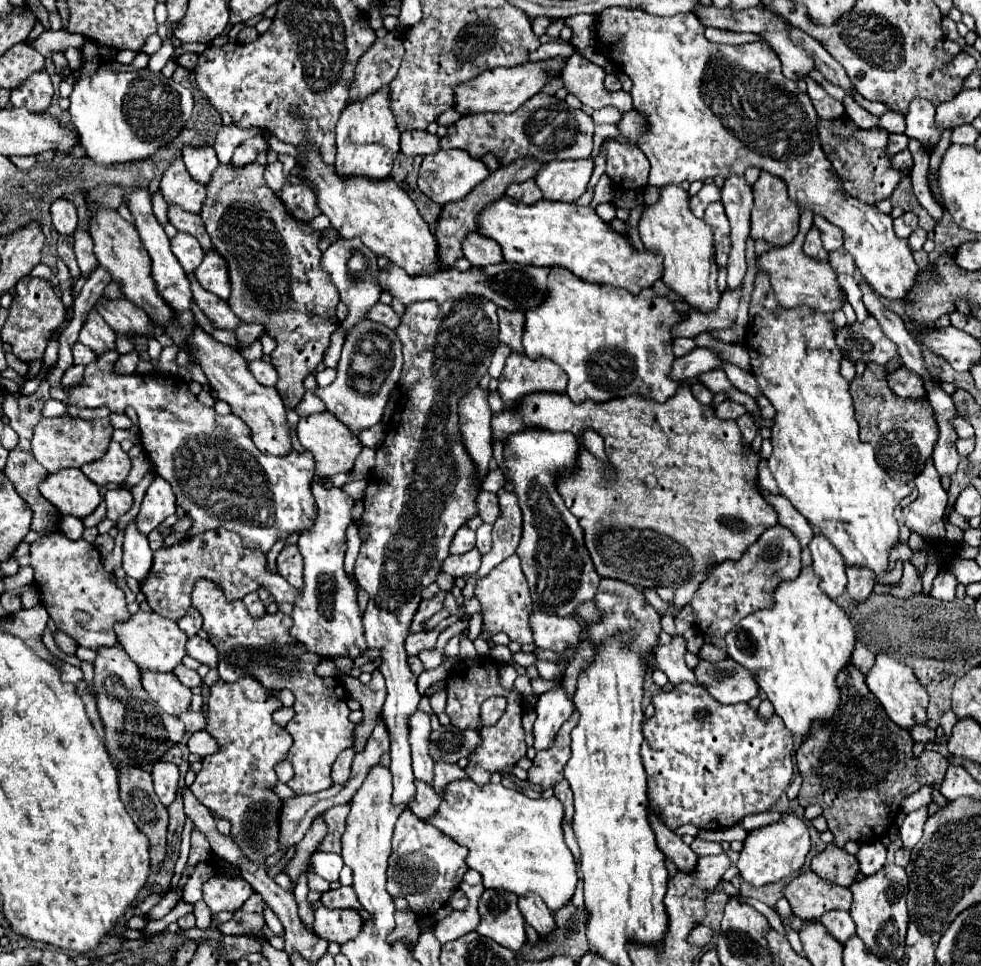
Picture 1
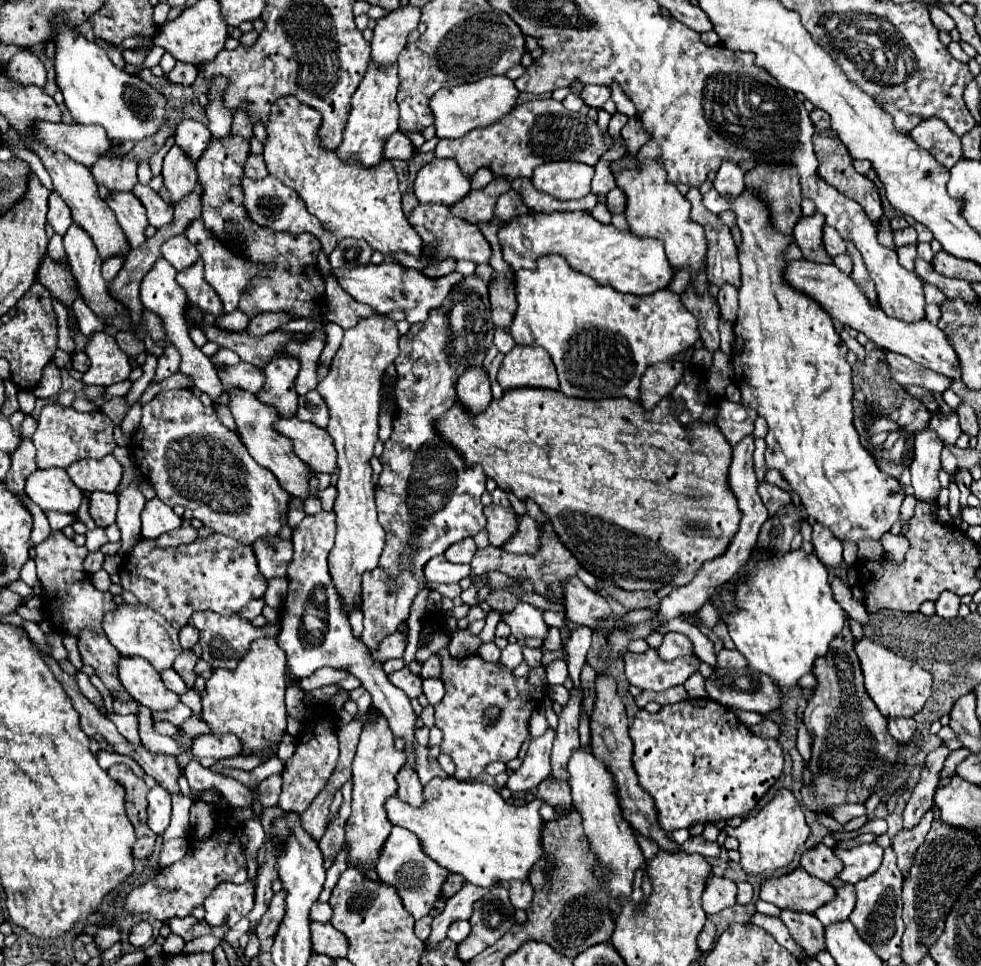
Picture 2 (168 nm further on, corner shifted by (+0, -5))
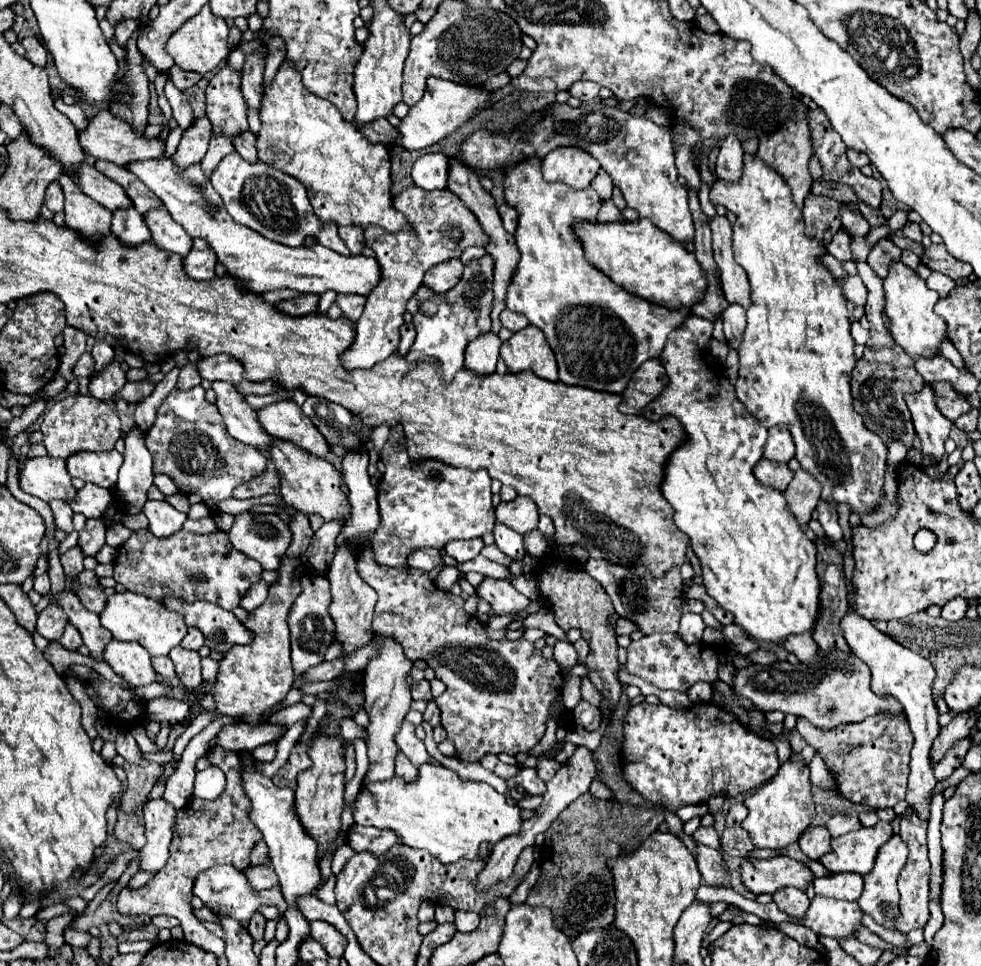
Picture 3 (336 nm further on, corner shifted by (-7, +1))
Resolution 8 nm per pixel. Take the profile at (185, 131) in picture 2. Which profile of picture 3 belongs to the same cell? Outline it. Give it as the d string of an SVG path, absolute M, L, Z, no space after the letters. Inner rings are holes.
M167 80L167 84L165 84L165 96L167 96L167 100L169 100L171 108L173 108L173 118L177 120L179 128L181 128L181 130L191 128L193 122L195 122L193 110L191 110L191 106L189 106L185 94L183 94L181 90L177 90L171 80Z

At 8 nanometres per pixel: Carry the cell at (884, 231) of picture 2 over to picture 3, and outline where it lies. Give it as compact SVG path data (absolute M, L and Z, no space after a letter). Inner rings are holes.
M879 240L869 256L867 256L867 264L873 268L873 272L879 276L879 278L885 278L887 276L887 268L891 262L899 260L901 258L901 248L897 248L893 244L893 240Z

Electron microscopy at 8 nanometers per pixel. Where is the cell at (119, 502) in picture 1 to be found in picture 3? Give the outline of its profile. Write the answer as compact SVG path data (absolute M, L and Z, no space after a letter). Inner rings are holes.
M85 484L85 488L81 488L77 498L71 500L69 504L73 512L81 512L87 518L103 518L111 502L113 502L111 490L105 490L97 484Z

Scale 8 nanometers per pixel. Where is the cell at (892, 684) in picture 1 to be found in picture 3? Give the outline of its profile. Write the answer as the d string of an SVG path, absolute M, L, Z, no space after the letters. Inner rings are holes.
M847 612L847 616L843 616L843 620L841 620L841 628L843 628L845 640L849 642L849 648L853 650L853 654L857 658L861 658L871 670L871 690L883 698L887 694L893 696L895 700L901 702L901 706L905 710L907 722L909 722L914 736L909 788L907 788L905 800L921 818L929 818L929 794L931 794L933 786L937 784L933 770L929 768L929 754L932 744L940 732L939 724L937 724L939 712L937 712L937 708L933 704L933 696L931 696L931 688L933 688L937 672L927 658L911 652L909 648L901 646L887 634L879 632L867 618L859 616L857 612Z

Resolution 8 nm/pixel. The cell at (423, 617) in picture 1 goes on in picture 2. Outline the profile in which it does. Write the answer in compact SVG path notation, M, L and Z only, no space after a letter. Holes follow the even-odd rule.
M394 632L390 634L390 638L382 640L382 646L378 646L378 650L370 650L370 654L376 662L386 662L390 658L402 658L404 650L406 650L406 634Z

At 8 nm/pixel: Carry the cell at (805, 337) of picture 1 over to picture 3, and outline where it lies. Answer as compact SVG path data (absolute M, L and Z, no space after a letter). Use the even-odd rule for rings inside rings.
M745 154L745 162L747 166L743 168L743 178L737 184L725 184L721 180L717 180L711 188L711 204L723 204L727 206L727 210L737 214L737 222L733 224L733 252L735 252L735 260L743 266L743 270L749 276L749 284L751 284L751 306L747 308L747 328L743 332L743 340L739 346L739 378L735 382L735 392L737 398L745 404L745 408L749 412L753 412L753 416L765 426L771 428L775 424L785 424L793 436L795 442L795 458L801 464L803 470L807 470L809 474L815 476L815 480L821 484L821 498L825 502L833 502L833 504L849 504L851 510L859 516L863 514L873 514L881 500L885 498L885 468L887 468L887 448L883 446L883 442L879 440L877 434L869 432L863 424L863 418L853 410L853 396L851 396L851 372L855 368L855 356L853 356L853 338L849 334L849 312L847 312L847 304L845 298L841 296L841 288L837 288L837 284L833 284L833 276L831 272L823 266L821 256L825 252L825 248L813 240L807 238L803 232L803 216L801 210L797 210L797 206L793 204L791 198L791 188L785 184L785 180L773 172L769 166L765 166L761 160L755 160L755 156Z

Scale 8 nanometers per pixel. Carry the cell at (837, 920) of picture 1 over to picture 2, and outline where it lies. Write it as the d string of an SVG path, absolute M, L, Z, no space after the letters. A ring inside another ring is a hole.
M842 884L836 888L838 894L826 902L826 906L818 908L814 912L814 916L824 924L824 926L830 926L834 922L842 922L850 916L850 912L854 910L854 904L856 904L856 894L854 894L854 886L852 884Z

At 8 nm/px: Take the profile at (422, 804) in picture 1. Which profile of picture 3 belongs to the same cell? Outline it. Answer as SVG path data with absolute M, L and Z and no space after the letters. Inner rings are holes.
M399 754L397 762L395 762L395 774L399 778L403 778L405 782L415 782L419 776L419 770L413 764L409 764L409 760L403 754Z

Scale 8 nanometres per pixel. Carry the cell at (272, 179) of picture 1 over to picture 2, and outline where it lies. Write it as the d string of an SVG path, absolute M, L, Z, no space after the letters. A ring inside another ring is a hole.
M250 154L250 156L246 158L244 174L246 174L248 178L252 178L252 180L260 180L260 178L264 178L264 176L268 174L268 170L266 170L264 160L262 160L260 154Z

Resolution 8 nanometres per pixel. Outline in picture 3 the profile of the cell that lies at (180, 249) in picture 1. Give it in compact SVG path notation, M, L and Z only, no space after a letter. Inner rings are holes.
M165 208L153 210L145 214L145 222L153 234L153 242L169 252L187 256L193 246L193 238L183 232L183 228L171 218Z

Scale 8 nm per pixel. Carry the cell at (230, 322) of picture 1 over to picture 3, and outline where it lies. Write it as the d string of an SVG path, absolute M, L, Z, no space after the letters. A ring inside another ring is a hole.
M193 240L193 248L191 252L185 256L183 266L185 272L193 278L193 280L213 280L215 276L215 252L209 248L209 244L205 244L205 240Z

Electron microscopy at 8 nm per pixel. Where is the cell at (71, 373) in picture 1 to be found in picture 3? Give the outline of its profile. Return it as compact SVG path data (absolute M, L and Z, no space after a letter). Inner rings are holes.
M147 380L127 382L127 384L119 390L119 394L115 394L113 402L121 400L121 398L125 398L127 402L141 402L141 400L145 400L145 398L153 392L153 388L155 388L155 384L149 384Z

